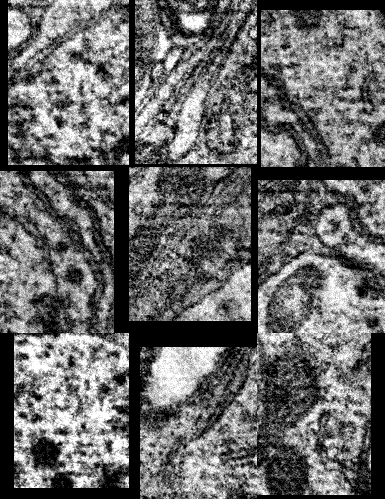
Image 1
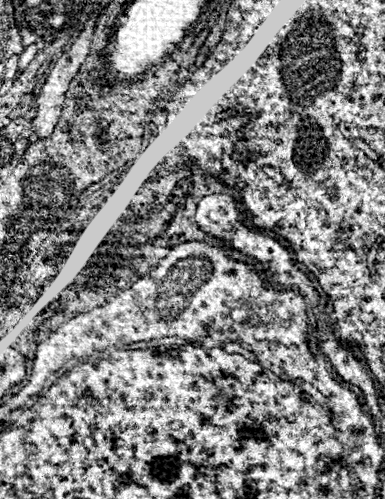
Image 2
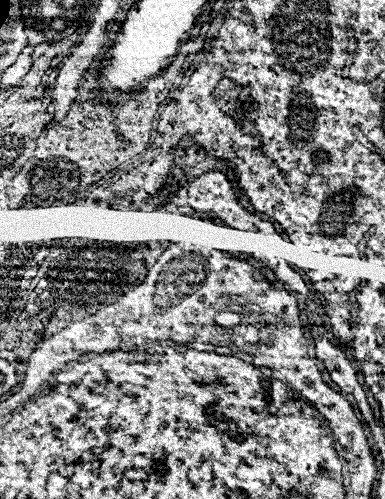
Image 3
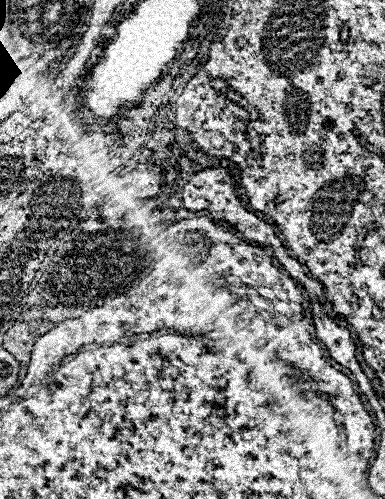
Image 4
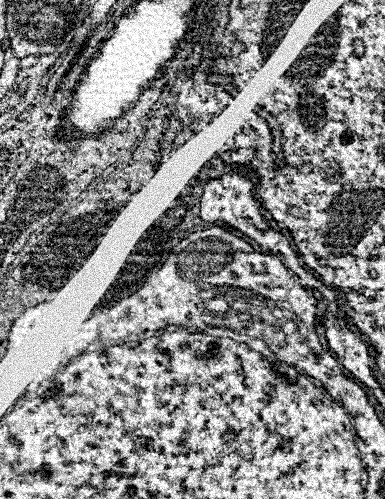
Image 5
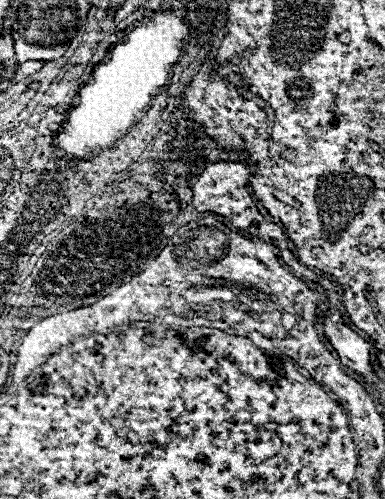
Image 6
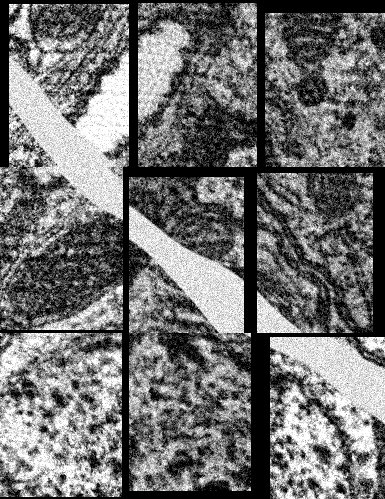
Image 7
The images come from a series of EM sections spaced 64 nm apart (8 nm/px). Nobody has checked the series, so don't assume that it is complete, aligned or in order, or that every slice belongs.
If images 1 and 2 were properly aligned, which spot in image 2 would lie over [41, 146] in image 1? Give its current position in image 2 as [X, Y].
[43, 490]

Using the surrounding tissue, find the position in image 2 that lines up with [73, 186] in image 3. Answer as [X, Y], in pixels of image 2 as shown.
[64, 192]

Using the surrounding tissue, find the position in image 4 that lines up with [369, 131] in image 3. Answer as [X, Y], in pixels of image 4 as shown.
[364, 131]

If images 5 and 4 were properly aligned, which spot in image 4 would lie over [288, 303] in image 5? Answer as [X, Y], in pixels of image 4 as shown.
[277, 292]

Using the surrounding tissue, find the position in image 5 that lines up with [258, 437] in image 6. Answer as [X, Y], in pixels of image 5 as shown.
[265, 443]

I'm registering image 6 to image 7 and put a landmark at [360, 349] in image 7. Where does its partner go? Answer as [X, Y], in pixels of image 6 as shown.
[337, 356]

